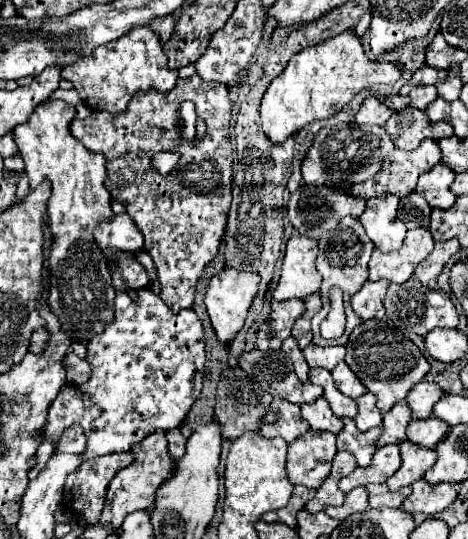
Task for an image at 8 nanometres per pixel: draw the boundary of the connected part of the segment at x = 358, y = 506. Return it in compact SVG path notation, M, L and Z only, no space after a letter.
M355 488L351 492L347 492L345 496L345 502L337 508L337 506L329 506L325 508L325 514L335 518L335 520L345 520L349 514L353 512L363 512L369 508L369 502L367 502L367 490L365 488Z

